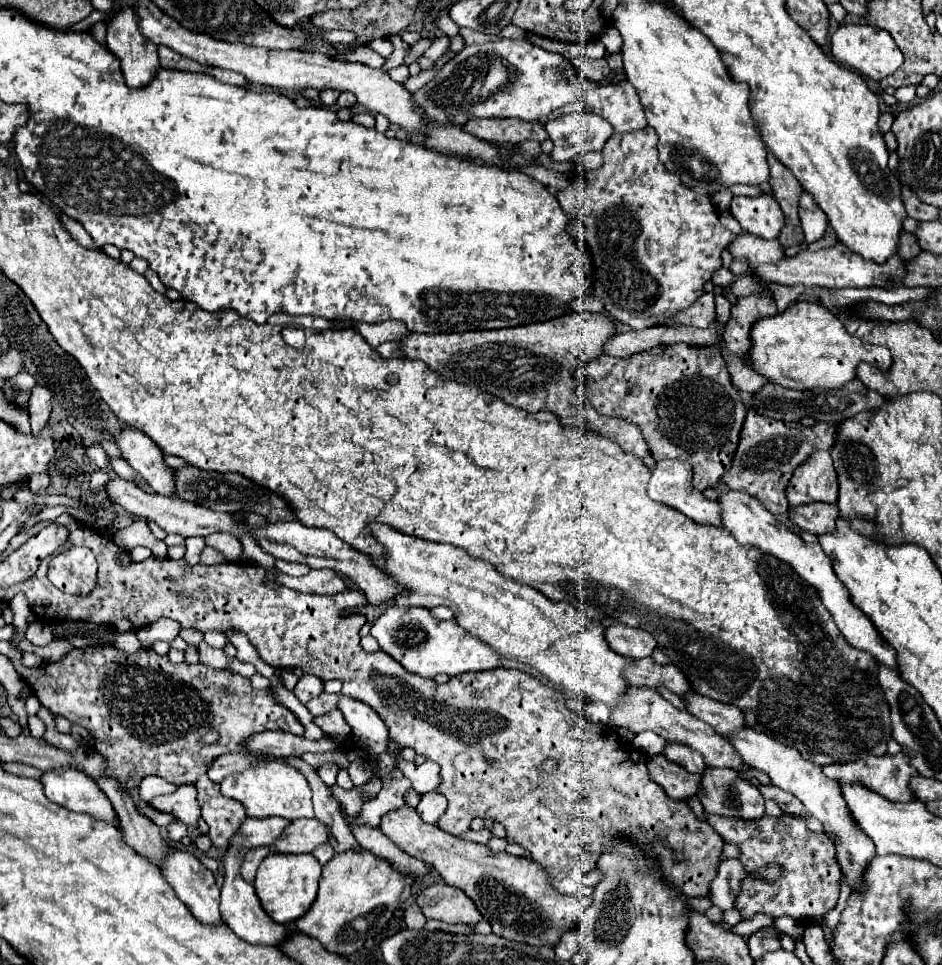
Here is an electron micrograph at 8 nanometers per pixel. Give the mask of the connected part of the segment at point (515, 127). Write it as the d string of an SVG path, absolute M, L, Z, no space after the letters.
M486 118L486 120L470 120L462 126L468 134L486 140L490 144L520 144L524 140L548 140L548 132L540 122L522 122L522 120L498 120L498 118Z

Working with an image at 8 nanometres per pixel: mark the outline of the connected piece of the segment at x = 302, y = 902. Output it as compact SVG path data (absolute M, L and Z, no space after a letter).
M270 852L262 860L258 874L256 874L256 882L254 882L254 888L262 902L264 912L268 912L268 916L278 924L288 924L304 916L316 898L320 872L322 872L322 866L312 854L274 854Z

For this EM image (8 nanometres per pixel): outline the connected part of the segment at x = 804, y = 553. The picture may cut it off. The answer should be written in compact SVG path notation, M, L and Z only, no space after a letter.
M728 490L724 494L718 496L716 500L720 504L720 518L722 524L730 530L730 534L744 546L758 546L764 552L772 552L772 556L784 560L786 564L790 564L806 582L810 582L818 594L820 600L824 602L824 606L828 608L828 612L832 614L836 626L840 628L840 632L844 634L844 638L848 640L850 646L860 648L870 652L880 664L894 668L896 670L896 652L884 642L880 640L880 634L876 632L876 628L872 626L872 622L850 602L848 590L840 584L840 580L834 576L832 570L832 562L830 558L822 552L820 544L808 544L804 542L798 534L790 532L782 522L774 520L776 516L770 514L760 502L754 500L754 496L748 496L748 492L740 492L740 490Z

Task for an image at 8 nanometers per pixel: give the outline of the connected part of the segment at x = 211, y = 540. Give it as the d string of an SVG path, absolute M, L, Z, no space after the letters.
M212 534L212 536L206 536L206 546L212 546L216 548L218 552L224 554L224 558L228 560L240 560L242 556L242 546L238 542L236 536L228 536L228 534Z

